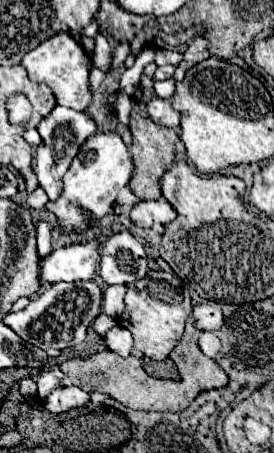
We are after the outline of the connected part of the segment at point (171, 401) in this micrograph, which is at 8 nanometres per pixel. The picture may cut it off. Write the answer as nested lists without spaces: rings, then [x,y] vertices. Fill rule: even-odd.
[[[187,324],[183,338],[179,340],[179,344],[173,348],[173,352],[169,354],[169,358],[177,364],[181,380],[157,380],[151,378],[145,370],[143,370],[143,356],[129,356],[129,358],[121,358],[111,350],[103,350],[103,352],[95,352],[89,358],[71,358],[59,364],[61,372],[65,374],[63,378],[63,386],[77,386],[85,392],[103,392],[109,394],[111,398],[119,400],[121,404],[125,404],[127,408],[133,410],[155,410],[155,412],[181,412],[185,410],[193,398],[205,390],[211,388],[225,388],[227,386],[227,374],[223,372],[223,368],[207,358],[199,344],[199,330],[193,328],[191,324]]]

